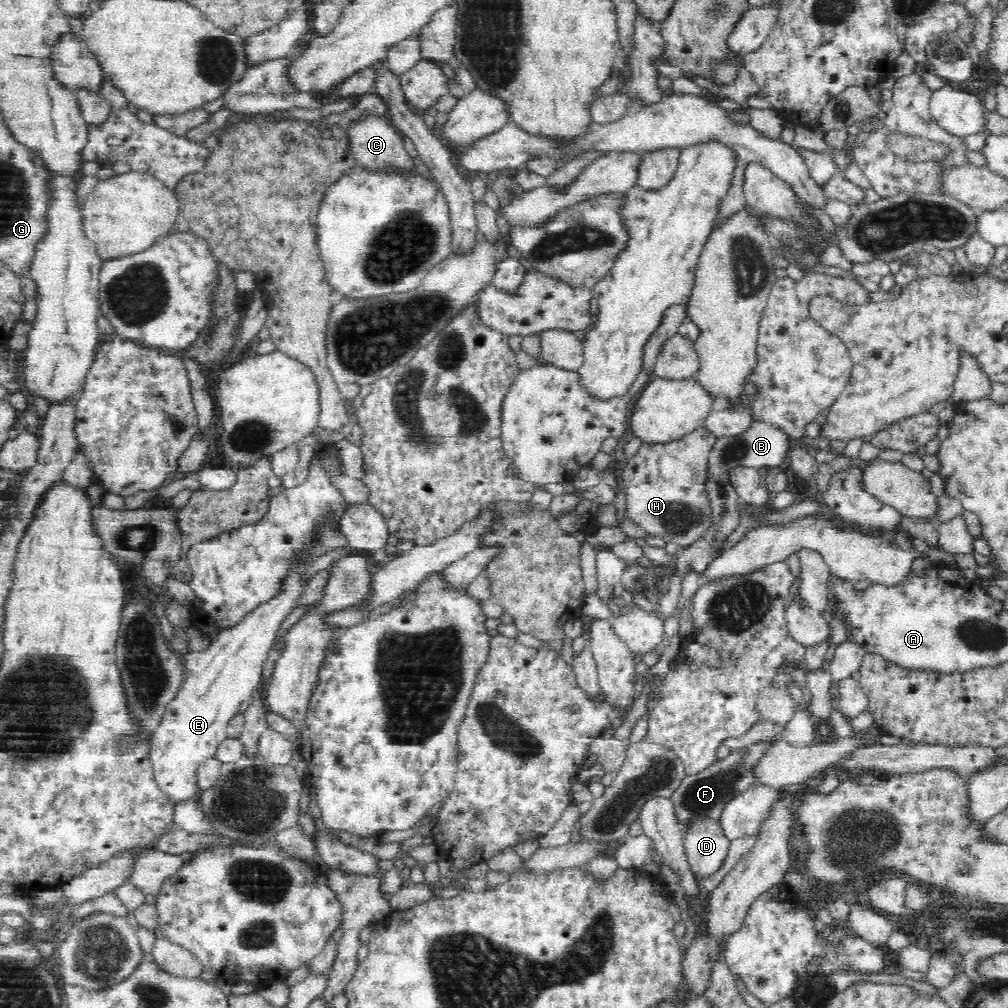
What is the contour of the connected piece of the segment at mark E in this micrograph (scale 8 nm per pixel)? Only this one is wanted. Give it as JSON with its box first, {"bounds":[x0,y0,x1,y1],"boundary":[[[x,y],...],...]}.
{"bounds":[149,513,348,804],"boundary":[[[324,513],[315,522],[317,527],[311,532],[307,547],[289,562],[285,575],[279,580],[277,593],[265,601],[260,601],[260,604],[244,613],[231,627],[213,635],[204,651],[186,652],[184,681],[168,704],[164,717],[149,742],[153,782],[172,804],[198,797],[198,765],[214,757],[219,744],[228,738],[228,723],[238,714],[241,703],[248,701],[252,691],[260,684],[262,666],[278,629],[292,614],[292,610],[300,607],[300,598],[308,586],[306,572],[310,570],[312,562],[316,558],[328,556],[338,548],[348,546],[340,529],[340,520],[336,519],[334,513]]]}

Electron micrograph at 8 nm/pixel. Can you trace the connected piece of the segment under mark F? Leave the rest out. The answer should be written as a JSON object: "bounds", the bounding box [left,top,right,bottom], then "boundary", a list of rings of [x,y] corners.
{"bounds":[669,738,774,827],"boundary":[[[774,738],[756,741],[746,748],[731,748],[726,758],[716,758],[705,769],[696,774],[685,774],[677,789],[672,792],[669,800],[674,806],[674,814],[684,827],[703,817],[719,820],[725,805],[756,783],[756,766],[766,756],[766,752],[774,748]]]}

